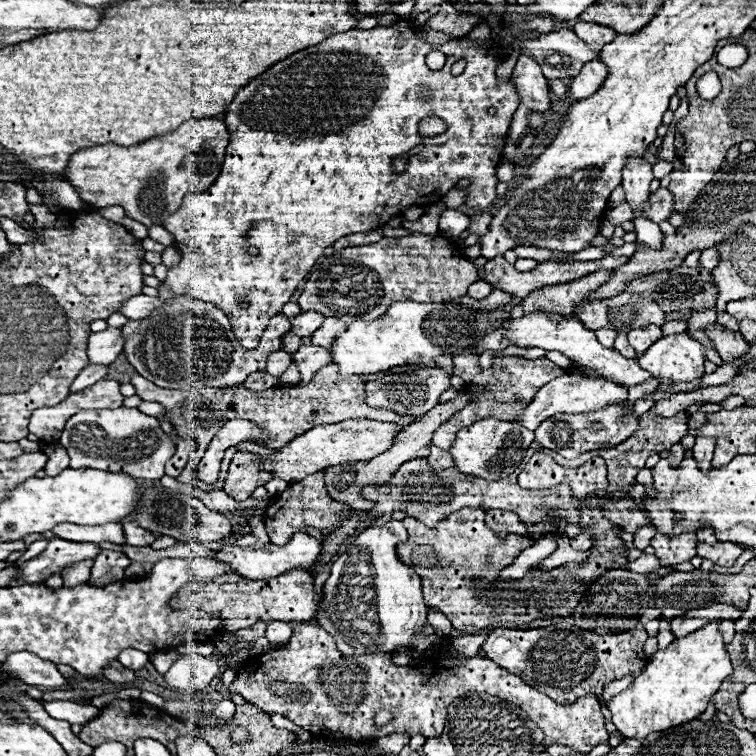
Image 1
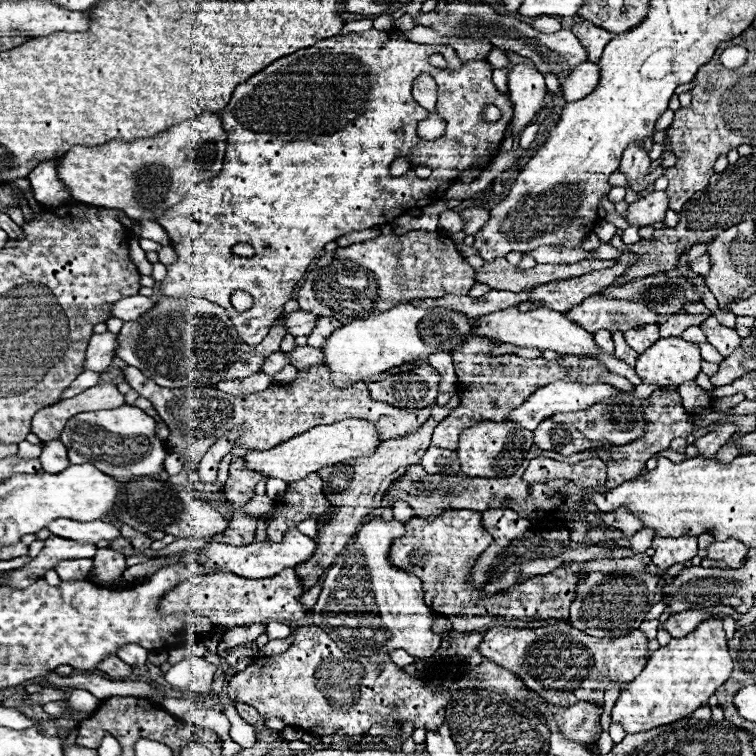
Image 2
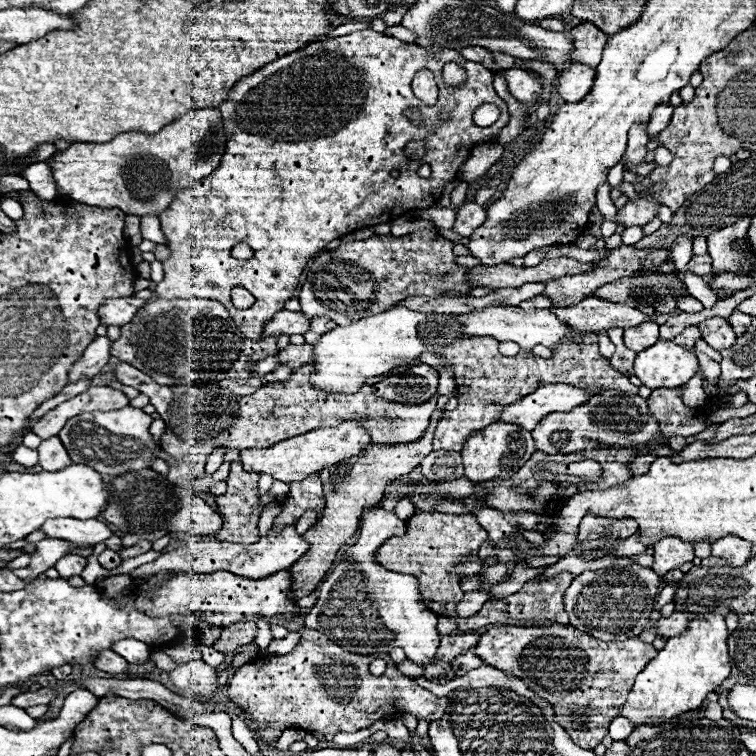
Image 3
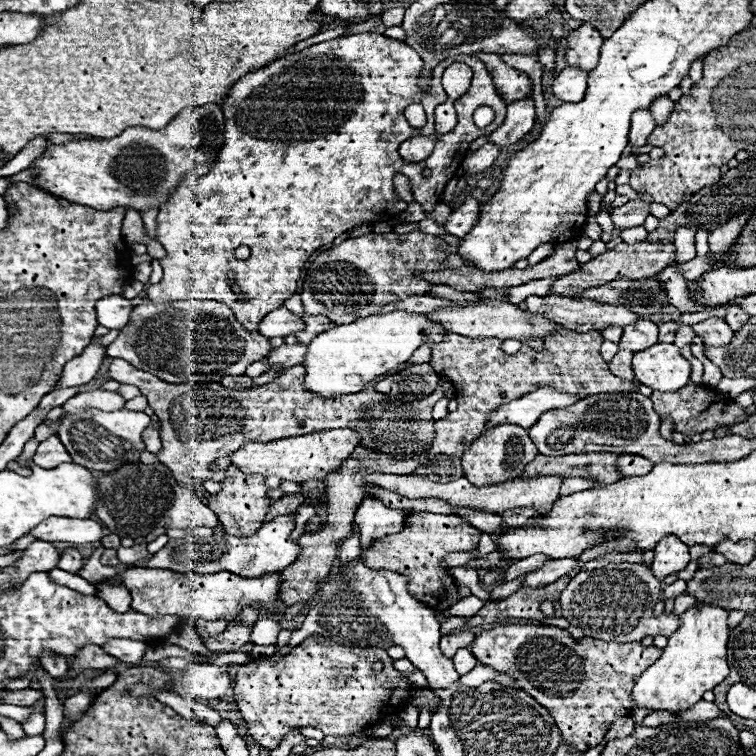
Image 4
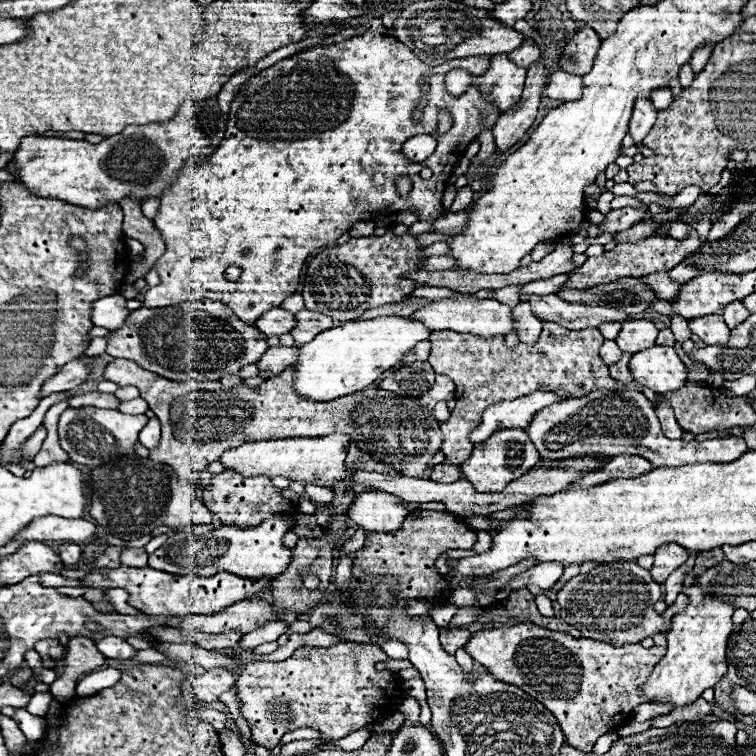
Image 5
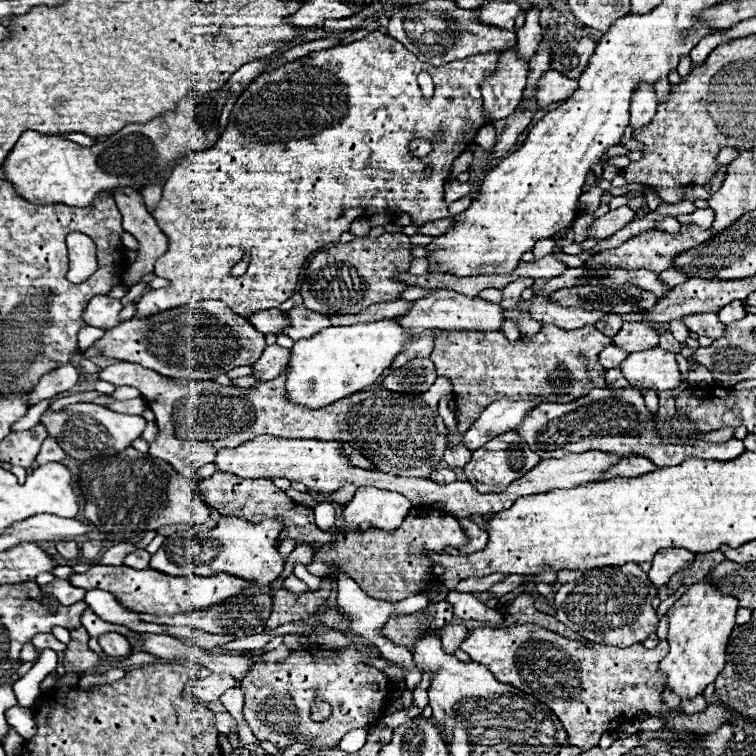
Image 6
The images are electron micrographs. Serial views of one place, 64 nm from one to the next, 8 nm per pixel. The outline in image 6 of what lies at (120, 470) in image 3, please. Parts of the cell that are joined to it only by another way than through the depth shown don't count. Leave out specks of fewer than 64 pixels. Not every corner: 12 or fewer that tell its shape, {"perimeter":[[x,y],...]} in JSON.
{"perimeter":[[86,402],[42,424],[74,460],[122,452],[142,416]]}

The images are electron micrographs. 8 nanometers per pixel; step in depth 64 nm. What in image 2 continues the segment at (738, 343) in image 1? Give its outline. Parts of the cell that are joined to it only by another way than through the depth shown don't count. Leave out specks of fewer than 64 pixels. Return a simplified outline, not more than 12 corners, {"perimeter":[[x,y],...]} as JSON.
{"perimeter":[[714,316],[700,328],[722,356],[740,348],[738,332],[722,326]]}

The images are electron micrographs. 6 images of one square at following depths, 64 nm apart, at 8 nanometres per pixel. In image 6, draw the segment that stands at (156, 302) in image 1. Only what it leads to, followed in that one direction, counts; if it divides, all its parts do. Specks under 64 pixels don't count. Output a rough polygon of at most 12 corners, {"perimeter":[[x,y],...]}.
{"perimeter":[[94,296],[84,310],[88,326],[120,324],[120,300]]}

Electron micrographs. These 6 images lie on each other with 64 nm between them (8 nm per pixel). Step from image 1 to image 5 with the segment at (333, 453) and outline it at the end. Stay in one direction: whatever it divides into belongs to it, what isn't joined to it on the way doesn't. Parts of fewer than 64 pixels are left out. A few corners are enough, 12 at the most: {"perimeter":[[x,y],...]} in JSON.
{"perimeter":[[351,438],[256,440],[220,462],[242,476],[332,488]]}

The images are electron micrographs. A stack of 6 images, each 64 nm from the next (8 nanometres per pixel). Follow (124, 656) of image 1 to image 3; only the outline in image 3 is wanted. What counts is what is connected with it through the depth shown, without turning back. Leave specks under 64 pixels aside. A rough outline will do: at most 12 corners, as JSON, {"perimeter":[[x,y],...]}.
{"perimeter":[[138,640],[112,646],[128,664],[144,664],[150,648]]}

